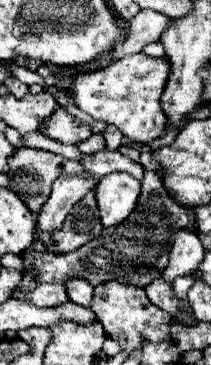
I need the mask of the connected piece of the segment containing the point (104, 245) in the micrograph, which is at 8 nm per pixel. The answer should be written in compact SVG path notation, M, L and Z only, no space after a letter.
M145 172L141 180L141 194L135 210L123 220L119 226L103 228L103 232L81 246L71 254L51 254L31 250L23 256L25 268L35 268L37 282L57 282L63 284L69 278L83 278L91 286L99 286L109 280L133 284L133 286L149 286L155 278L163 276L167 268L169 250L175 240L175 234L189 224L189 214L183 206L171 200L169 192L163 188L163 180L157 172Z

